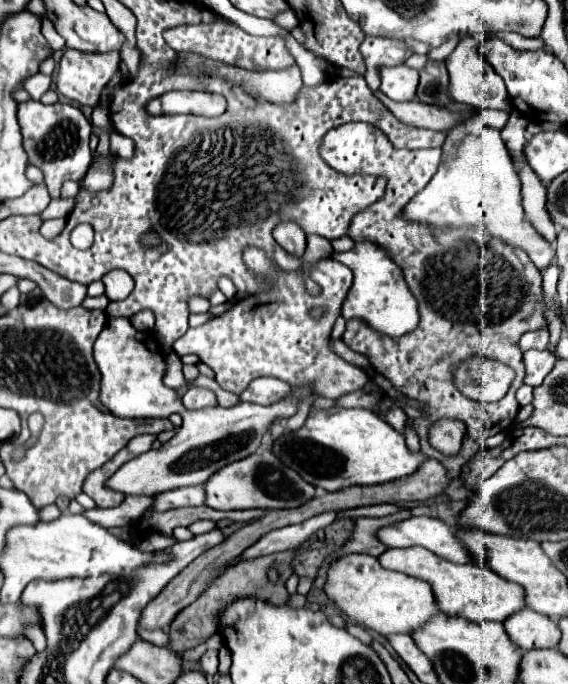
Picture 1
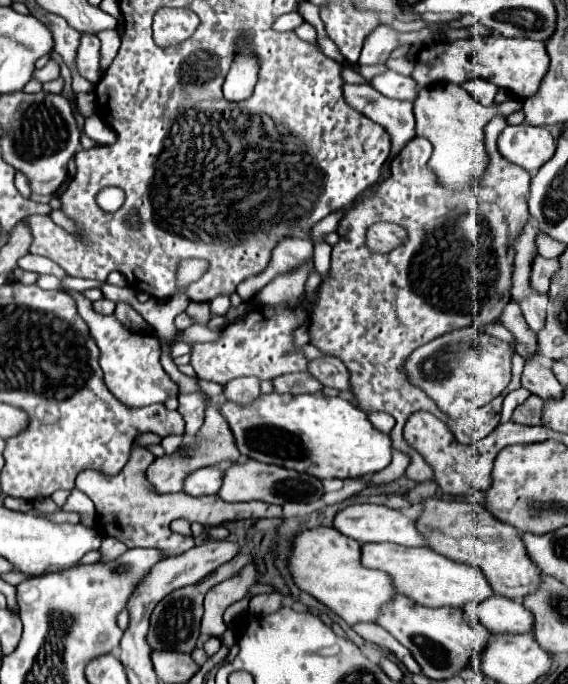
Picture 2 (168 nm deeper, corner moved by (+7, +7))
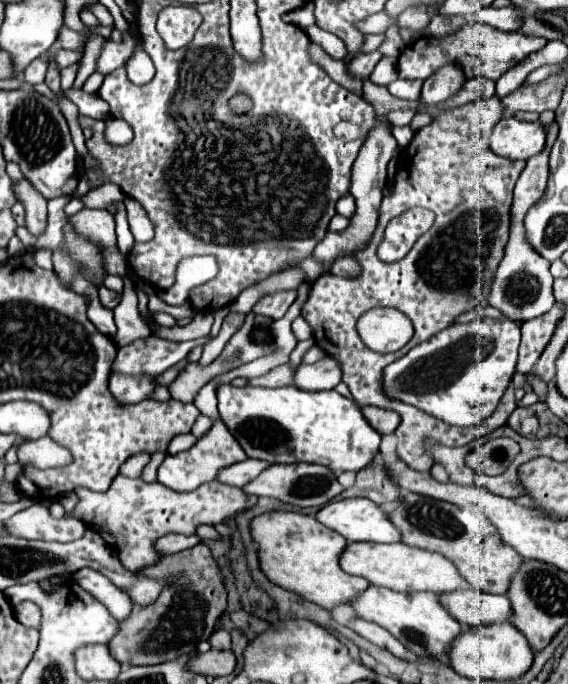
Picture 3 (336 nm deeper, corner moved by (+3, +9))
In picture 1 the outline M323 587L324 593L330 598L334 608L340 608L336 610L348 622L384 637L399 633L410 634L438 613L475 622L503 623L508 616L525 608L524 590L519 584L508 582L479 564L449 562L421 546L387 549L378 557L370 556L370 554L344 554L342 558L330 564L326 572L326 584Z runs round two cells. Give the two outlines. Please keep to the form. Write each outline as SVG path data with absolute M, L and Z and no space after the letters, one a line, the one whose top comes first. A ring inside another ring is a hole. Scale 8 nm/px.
M421 546L391 548L378 556L382 567L403 572L427 582L440 613L475 622L500 622L525 608L524 590L515 582L508 582L492 570L475 563L455 564Z
M344 554L332 562L326 572L326 584L323 587L334 608L340 608L336 610L348 622L384 637L399 633L410 634L440 613L432 588L427 582L403 572L386 569L380 564L379 558L370 554Z

